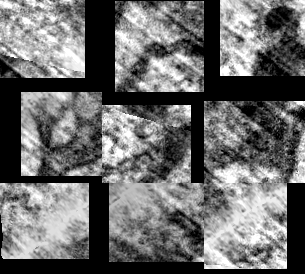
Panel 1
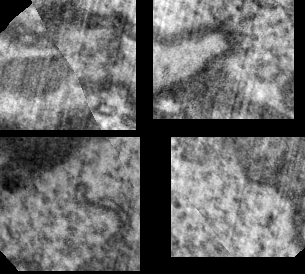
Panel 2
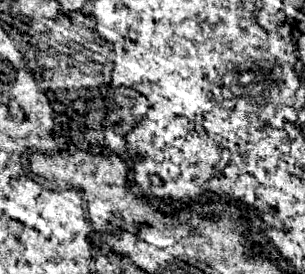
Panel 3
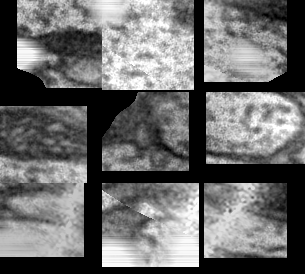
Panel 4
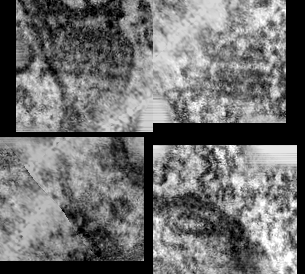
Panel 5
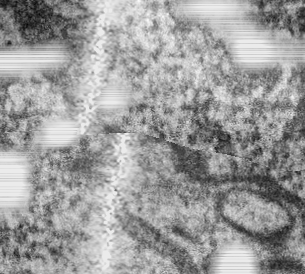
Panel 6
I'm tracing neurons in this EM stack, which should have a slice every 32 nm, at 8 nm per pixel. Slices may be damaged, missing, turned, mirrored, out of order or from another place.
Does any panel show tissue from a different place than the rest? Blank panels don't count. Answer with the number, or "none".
4

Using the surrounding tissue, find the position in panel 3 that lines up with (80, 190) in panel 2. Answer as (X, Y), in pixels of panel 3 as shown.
(219, 165)

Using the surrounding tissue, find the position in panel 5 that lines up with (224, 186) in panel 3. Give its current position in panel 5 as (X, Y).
(206, 197)

